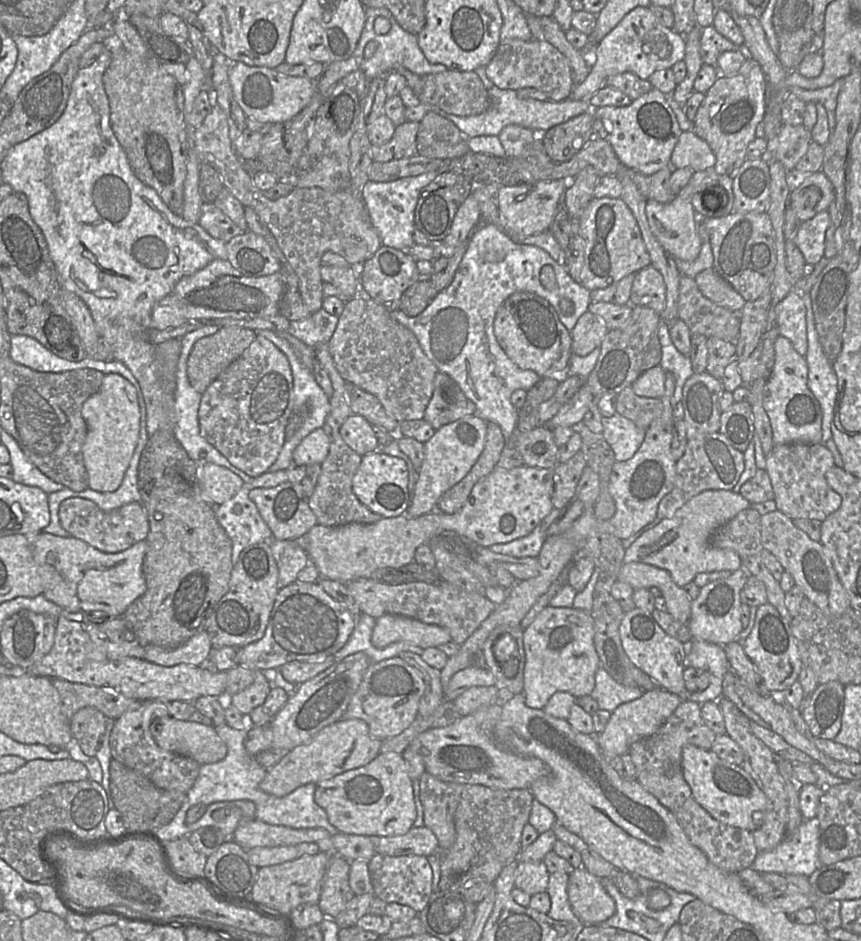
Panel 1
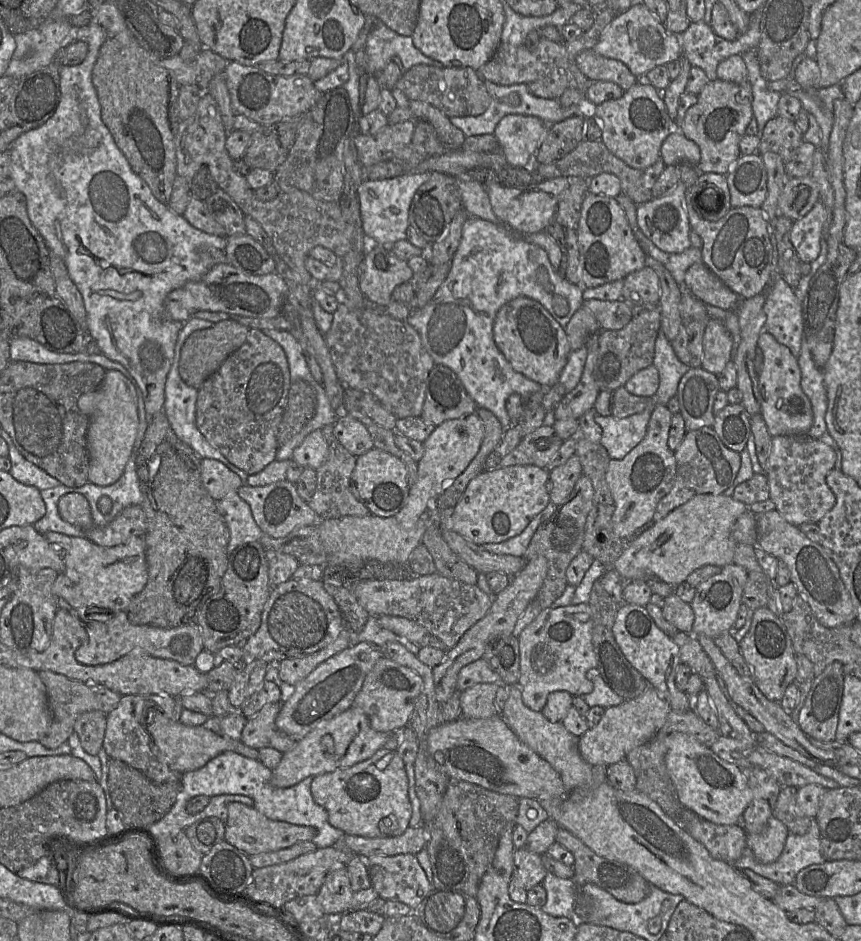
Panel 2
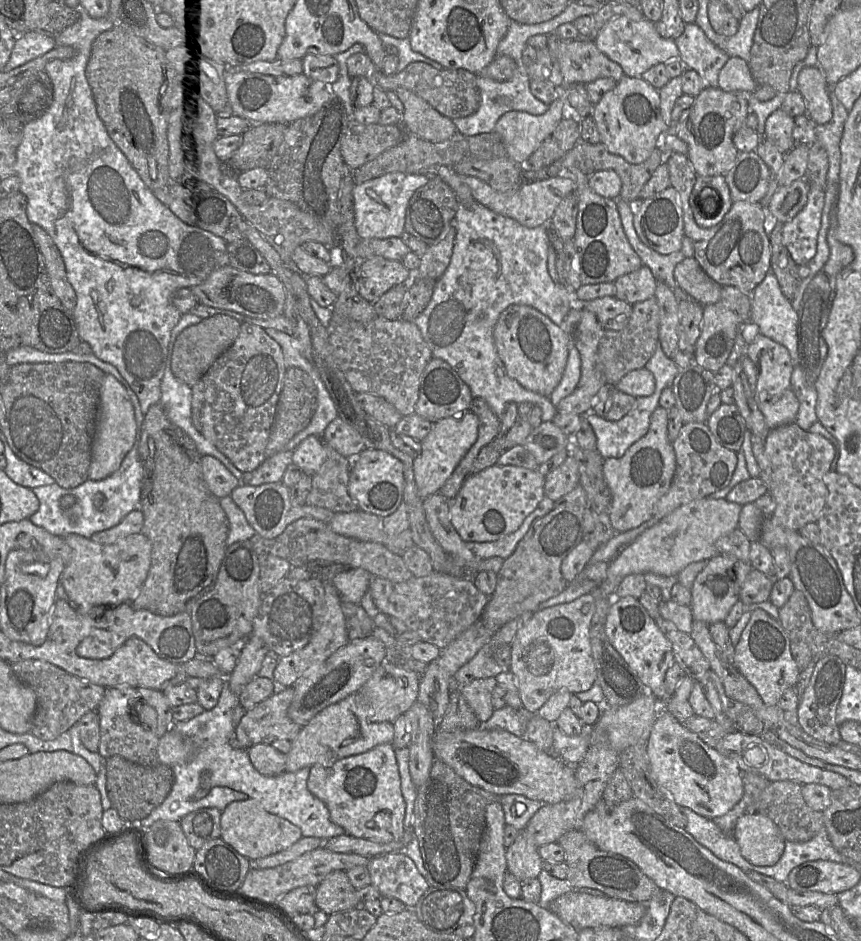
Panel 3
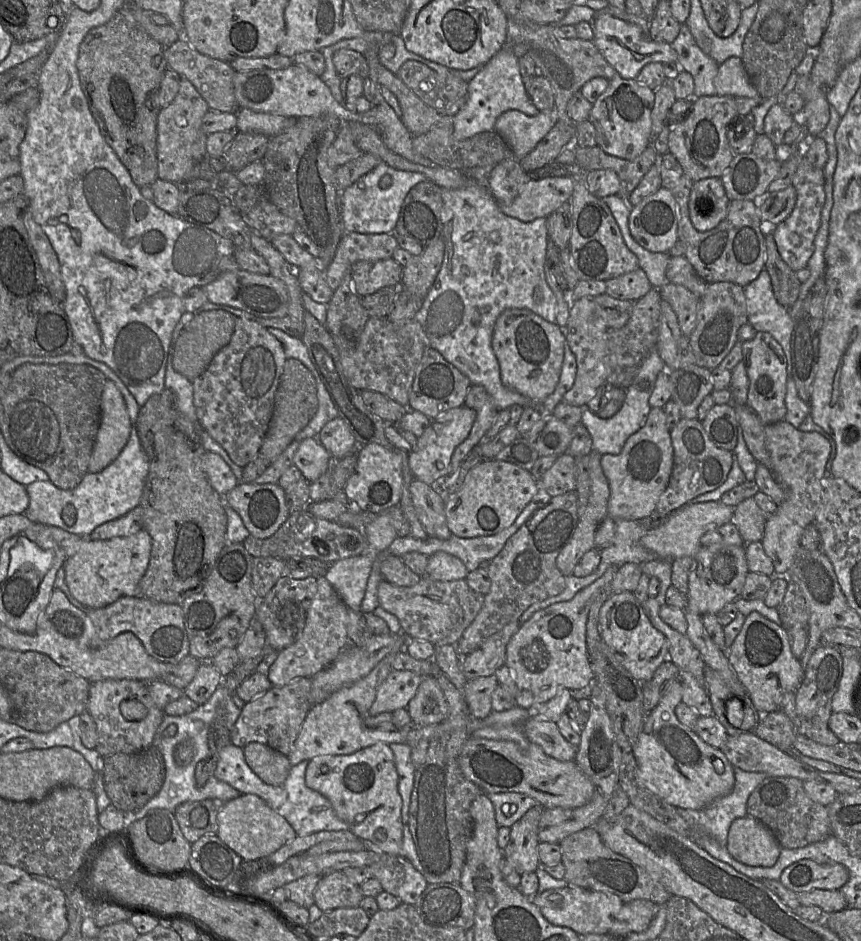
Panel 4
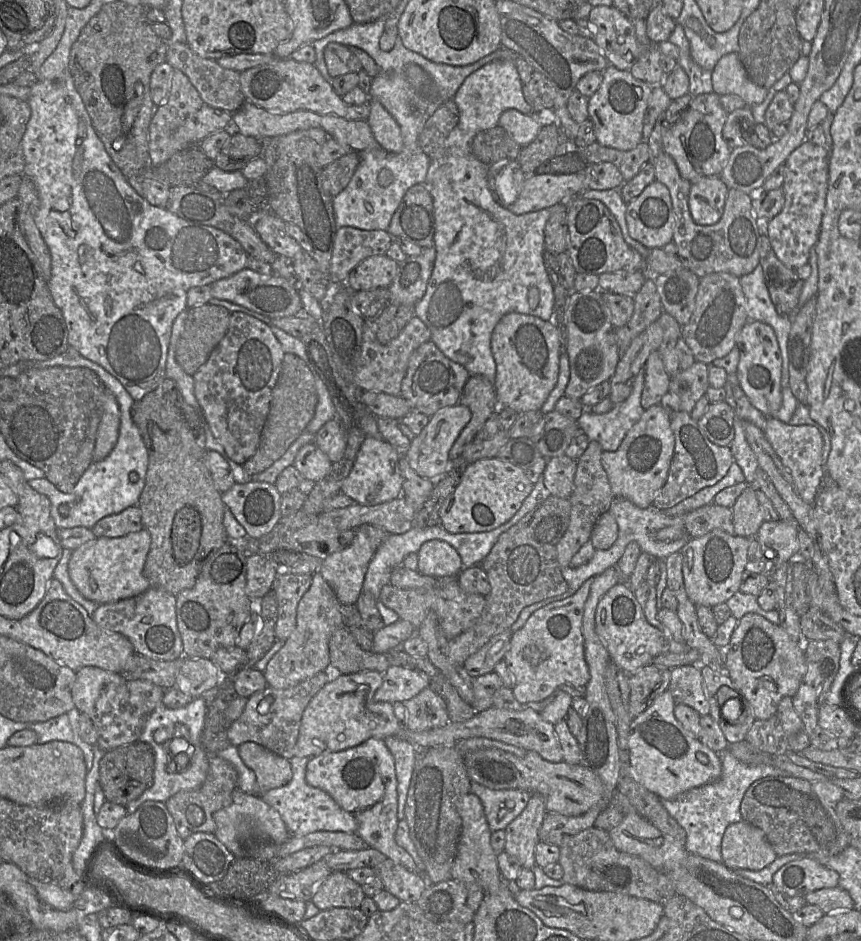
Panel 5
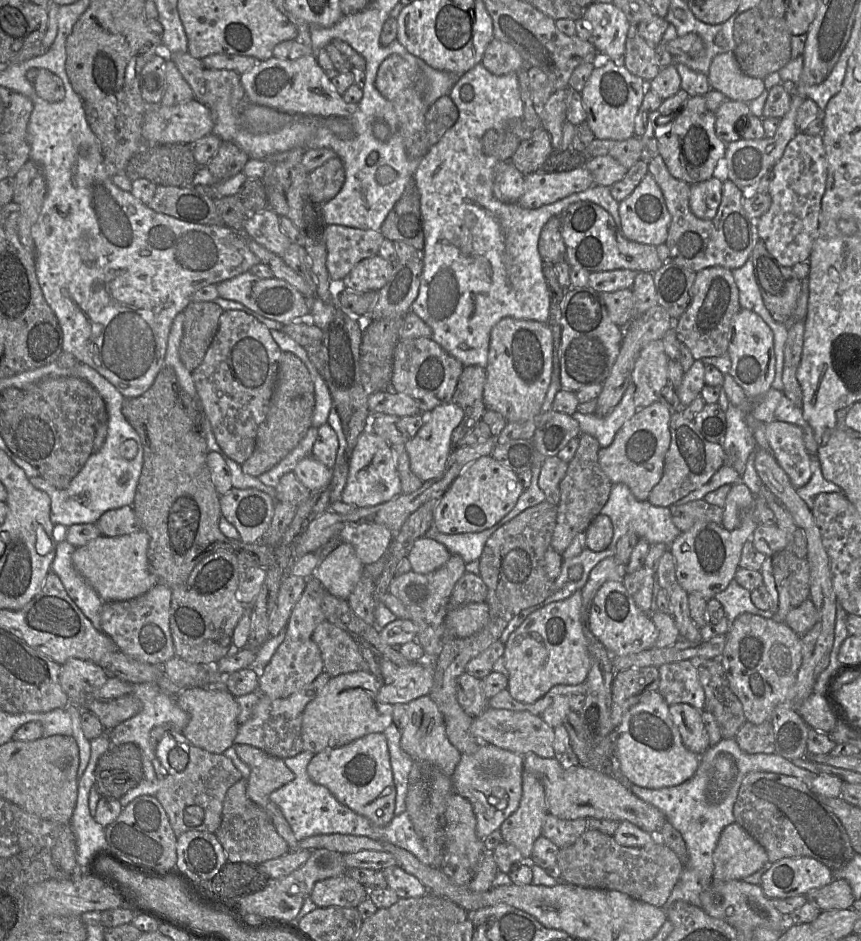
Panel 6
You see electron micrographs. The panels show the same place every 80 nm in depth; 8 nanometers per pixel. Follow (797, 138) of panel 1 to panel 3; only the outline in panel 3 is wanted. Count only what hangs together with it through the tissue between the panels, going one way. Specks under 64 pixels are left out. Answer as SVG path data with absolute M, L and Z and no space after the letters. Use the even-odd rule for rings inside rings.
M779 108L767 118L762 140L772 143L783 154L787 154L797 145L792 135L793 128L794 117Z

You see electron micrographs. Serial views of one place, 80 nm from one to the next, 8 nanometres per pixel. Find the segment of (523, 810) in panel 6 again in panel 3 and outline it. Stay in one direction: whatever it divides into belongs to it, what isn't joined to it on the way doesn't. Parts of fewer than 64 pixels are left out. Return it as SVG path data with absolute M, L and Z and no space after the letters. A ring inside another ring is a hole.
M525 830L520 831L513 844L506 848L507 871L520 882L538 878L543 869L538 848Z

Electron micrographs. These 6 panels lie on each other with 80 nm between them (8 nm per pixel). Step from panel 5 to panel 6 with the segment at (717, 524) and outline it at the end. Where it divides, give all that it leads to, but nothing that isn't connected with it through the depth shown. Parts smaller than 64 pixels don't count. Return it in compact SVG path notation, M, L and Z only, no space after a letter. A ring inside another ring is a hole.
M704 499L669 507L674 525L685 532L698 522L712 522L722 525L723 508L709 504Z

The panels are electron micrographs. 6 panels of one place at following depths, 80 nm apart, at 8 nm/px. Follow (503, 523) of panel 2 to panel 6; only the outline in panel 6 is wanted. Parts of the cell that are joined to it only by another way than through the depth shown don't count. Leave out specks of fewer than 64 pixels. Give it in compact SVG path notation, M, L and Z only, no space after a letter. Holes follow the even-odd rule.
M492 455L482 456L465 468L438 502L433 527L444 534L476 533L499 523L525 491L518 474Z

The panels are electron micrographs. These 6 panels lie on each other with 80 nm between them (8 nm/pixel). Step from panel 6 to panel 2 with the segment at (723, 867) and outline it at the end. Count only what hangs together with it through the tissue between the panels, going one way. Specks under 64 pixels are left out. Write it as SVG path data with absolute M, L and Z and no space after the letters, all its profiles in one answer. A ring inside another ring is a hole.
M771 817L762 833L747 834L747 848L760 863L772 863L780 857L788 832L781 821Z

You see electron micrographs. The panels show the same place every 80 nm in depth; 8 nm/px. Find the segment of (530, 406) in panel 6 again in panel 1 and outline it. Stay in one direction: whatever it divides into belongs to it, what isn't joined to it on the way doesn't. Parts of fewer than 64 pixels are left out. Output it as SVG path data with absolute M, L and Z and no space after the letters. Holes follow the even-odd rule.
M516 292L497 310L494 320L495 337L506 355L519 368L532 370L542 378L556 378L568 368L572 355L572 337L560 321L555 308L532 292Z

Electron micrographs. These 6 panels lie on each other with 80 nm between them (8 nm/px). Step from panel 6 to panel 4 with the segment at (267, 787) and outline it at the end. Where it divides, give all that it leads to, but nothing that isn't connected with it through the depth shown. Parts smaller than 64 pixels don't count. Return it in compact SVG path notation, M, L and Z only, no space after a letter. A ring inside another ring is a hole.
M258 742L247 744L243 752L248 766L264 783L278 786L286 780L291 769L287 755Z

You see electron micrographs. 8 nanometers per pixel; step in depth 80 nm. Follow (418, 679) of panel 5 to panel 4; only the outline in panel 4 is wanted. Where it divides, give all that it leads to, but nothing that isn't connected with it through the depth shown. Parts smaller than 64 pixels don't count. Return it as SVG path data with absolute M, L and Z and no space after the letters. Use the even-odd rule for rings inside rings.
M391 670L378 687L369 713L376 716L384 712L393 713L399 708L406 708L414 697L422 677L408 670Z

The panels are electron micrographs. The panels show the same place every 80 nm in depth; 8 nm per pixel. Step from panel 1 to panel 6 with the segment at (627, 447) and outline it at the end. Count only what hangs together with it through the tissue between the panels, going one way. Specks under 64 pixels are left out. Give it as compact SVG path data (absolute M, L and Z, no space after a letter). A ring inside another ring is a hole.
M631 382L620 402L607 416L579 412L572 415L578 421L581 433L596 438L601 448L611 445L617 431L638 410L634 403L634 392L635 385Z

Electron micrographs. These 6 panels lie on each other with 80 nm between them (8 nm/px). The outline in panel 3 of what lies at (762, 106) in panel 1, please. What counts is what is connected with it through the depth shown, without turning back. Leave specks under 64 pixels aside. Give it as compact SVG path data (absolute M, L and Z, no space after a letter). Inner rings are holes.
M719 87L704 88L696 97L689 112L678 124L676 135L688 146L686 153L698 176L725 175L740 153L733 143L733 135L746 124L749 114L749 98L752 96L748 91L724 91Z

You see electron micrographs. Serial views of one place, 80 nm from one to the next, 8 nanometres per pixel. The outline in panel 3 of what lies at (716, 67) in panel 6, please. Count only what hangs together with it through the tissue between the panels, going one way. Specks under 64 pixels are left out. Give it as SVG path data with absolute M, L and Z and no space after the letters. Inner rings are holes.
M730 57L718 75L718 87L724 91L748 91L753 93L758 87L748 63L740 57Z

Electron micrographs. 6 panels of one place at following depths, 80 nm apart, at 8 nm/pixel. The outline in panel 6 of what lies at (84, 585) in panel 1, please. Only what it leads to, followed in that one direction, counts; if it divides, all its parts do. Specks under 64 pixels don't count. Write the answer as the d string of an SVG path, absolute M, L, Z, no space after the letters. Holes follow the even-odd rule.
M144 530L117 537L101 535L77 547L72 554L72 564L104 602L131 600L156 584L148 568L148 544L149 535Z

